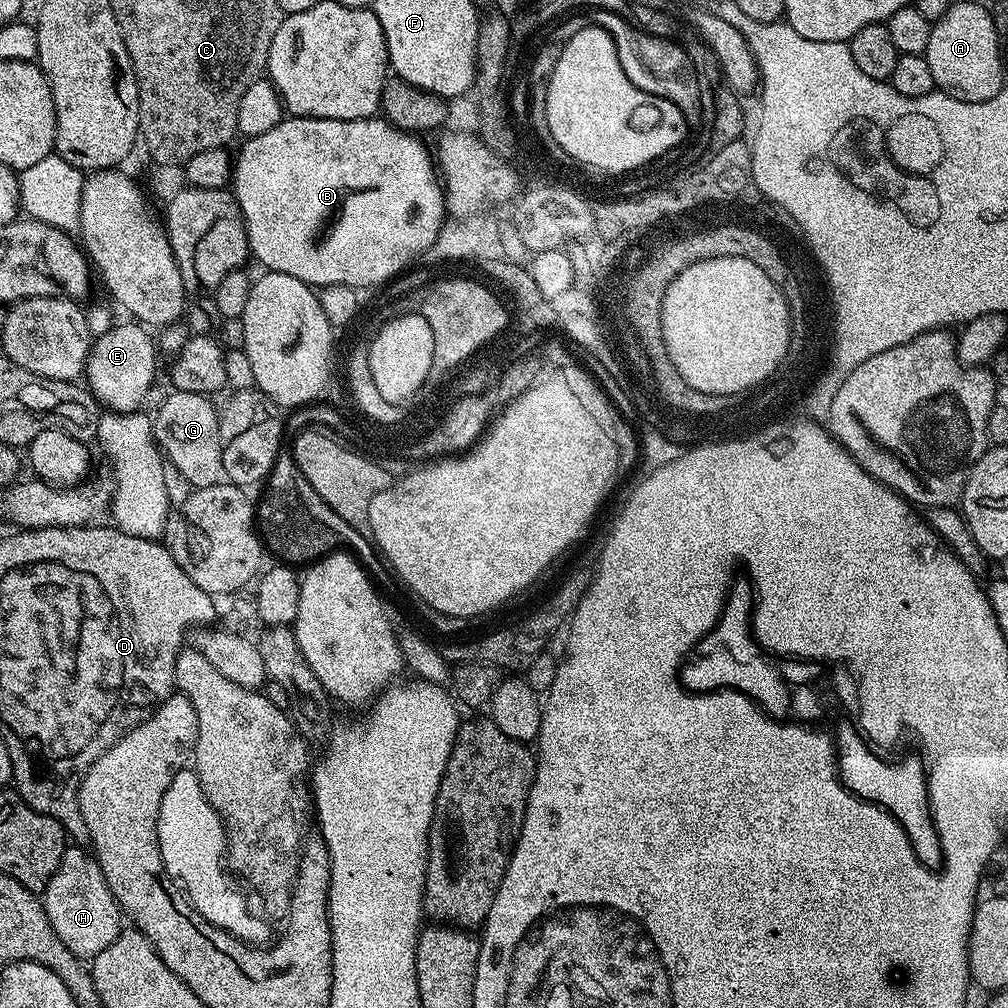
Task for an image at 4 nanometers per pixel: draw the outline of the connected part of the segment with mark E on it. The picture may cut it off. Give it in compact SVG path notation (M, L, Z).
M139 322L127 323L117 323L106 330L106 334L95 337L88 353L88 363L84 366L88 391L110 412L137 411L147 398L156 376L158 348L153 333Z

